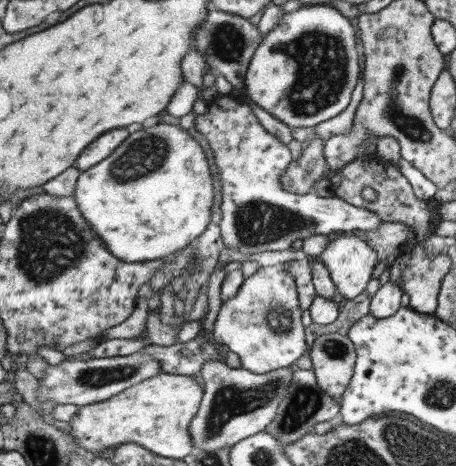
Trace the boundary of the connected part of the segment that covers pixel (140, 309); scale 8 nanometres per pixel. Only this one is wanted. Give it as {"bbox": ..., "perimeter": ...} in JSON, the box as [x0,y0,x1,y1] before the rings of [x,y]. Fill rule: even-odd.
{"bbox":[95,297,152,343],"perimeter":[[[138,297],[136,308],[132,315],[124,320],[122,324],[106,330],[103,335],[98,336],[95,340],[97,343],[101,343],[112,339],[140,339],[147,328],[151,306],[152,302]]]}

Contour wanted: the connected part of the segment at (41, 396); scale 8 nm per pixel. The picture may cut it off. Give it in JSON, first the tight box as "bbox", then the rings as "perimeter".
{"bbox":[38,351,163,406],"perimeter":[[[140,351],[127,356],[93,358],[82,362],[69,358],[58,366],[49,366],[44,379],[38,379],[38,401],[40,404],[52,400],[56,404],[74,404],[86,406],[100,402],[124,392],[130,386],[140,384],[142,380],[152,379],[163,374],[163,365],[152,355]]]}

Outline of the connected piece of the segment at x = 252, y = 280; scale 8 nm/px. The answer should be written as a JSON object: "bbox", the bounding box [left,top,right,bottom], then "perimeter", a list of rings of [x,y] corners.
{"bbox":[198,263,306,374],"perimeter":[[[278,263],[272,266],[260,267],[258,271],[254,272],[250,277],[245,278],[244,284],[238,289],[238,292],[231,298],[228,298],[225,302],[222,302],[222,306],[220,306],[220,312],[218,312],[218,316],[216,316],[216,322],[214,322],[214,328],[210,330],[210,334],[208,332],[204,332],[204,335],[198,335],[199,338],[208,342],[214,346],[224,345],[228,346],[228,348],[239,355],[242,362],[242,368],[252,372],[253,374],[267,374],[274,370],[291,367],[294,365],[299,358],[306,353],[306,336],[305,336],[305,327],[303,326],[303,311],[299,306],[298,299],[298,291],[296,291],[296,281],[294,281],[294,275],[290,275],[290,271],[288,271],[288,265],[286,263]]]}

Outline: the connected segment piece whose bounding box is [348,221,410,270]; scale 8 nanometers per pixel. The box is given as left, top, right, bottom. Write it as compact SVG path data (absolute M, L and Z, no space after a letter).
M382 221L378 230L350 231L348 234L359 234L362 239L368 241L370 247L376 251L378 260L386 262L386 270L390 270L400 246L410 238L410 229L402 223Z

